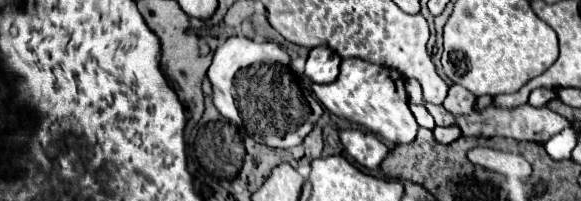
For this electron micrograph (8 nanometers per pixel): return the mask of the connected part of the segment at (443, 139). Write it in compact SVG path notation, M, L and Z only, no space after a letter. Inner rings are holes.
M436 126L433 130L434 138L437 142L447 145L462 136L458 126L440 127Z

